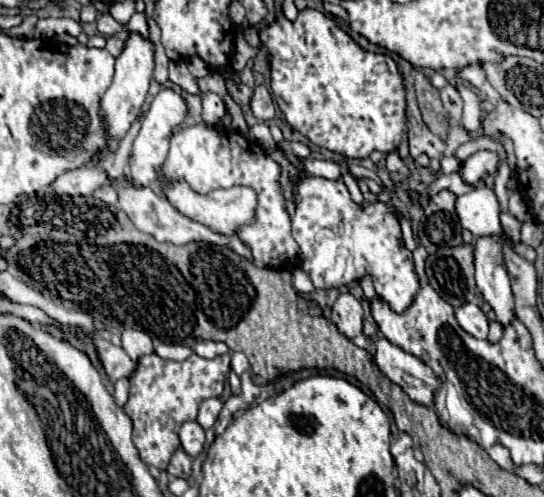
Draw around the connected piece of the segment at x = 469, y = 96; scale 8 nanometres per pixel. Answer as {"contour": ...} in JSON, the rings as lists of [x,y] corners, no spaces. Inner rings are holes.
{"contour":[[[458,82],[456,86],[458,86],[458,92],[460,92],[462,100],[464,100],[464,114],[462,114],[464,128],[466,128],[468,132],[478,132],[478,130],[482,128],[482,124],[480,124],[480,108],[478,108],[480,100],[478,100],[478,96],[476,96],[472,90],[468,90],[462,82]]]}

